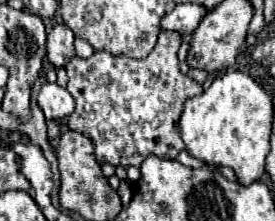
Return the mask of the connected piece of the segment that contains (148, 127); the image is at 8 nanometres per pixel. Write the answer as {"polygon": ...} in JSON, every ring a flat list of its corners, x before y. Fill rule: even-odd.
{"polygon":[[160,31,156,47,146,59,112,57,106,51,94,51,90,59,74,57,66,65,70,79,66,89,76,99,68,127,94,143,98,163,138,167,146,155,174,159,184,149,178,121,184,101,200,95,202,85,180,73,176,57,180,43,180,33]]}

